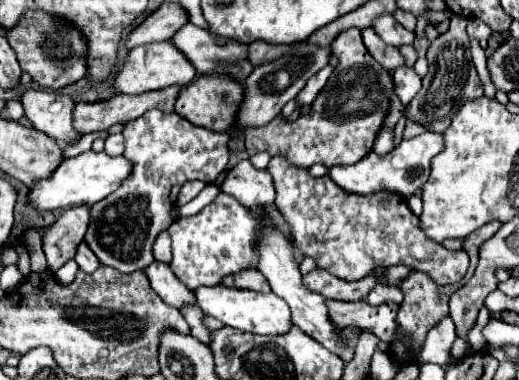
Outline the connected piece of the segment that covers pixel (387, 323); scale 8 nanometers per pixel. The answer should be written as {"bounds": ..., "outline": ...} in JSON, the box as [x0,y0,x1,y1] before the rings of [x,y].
{"bounds":[326,301,396,343],"outline":[[[326,301],[330,309],[330,319],[338,327],[356,327],[372,331],[380,341],[392,343],[396,339],[396,303],[384,303],[372,307],[366,301],[344,303],[344,301]]]}

